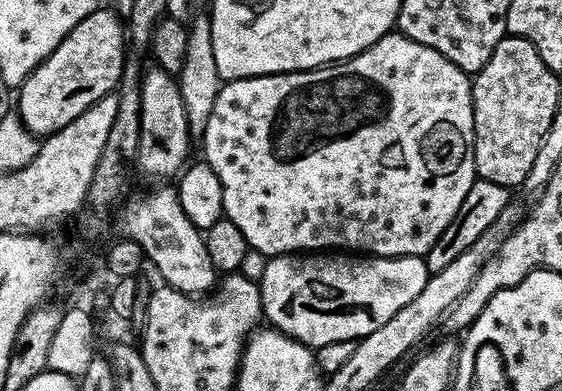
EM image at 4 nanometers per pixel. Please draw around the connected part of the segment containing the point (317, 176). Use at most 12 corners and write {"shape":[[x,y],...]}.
{"shape":[[383,35],[227,80],[203,162],[264,256],[427,256],[469,72]]}

